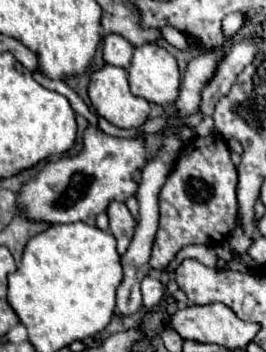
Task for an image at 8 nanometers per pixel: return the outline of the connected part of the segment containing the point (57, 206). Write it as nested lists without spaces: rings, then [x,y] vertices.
[[[89,126],[83,136],[83,146],[85,148],[79,156],[49,162],[37,178],[23,186],[19,204],[27,218],[45,220],[51,224],[69,224],[79,220],[85,224],[95,224],[97,214],[101,214],[111,200],[125,202],[135,194],[137,184],[133,182],[133,172],[145,166],[143,138],[113,138],[103,134],[99,128]]]

